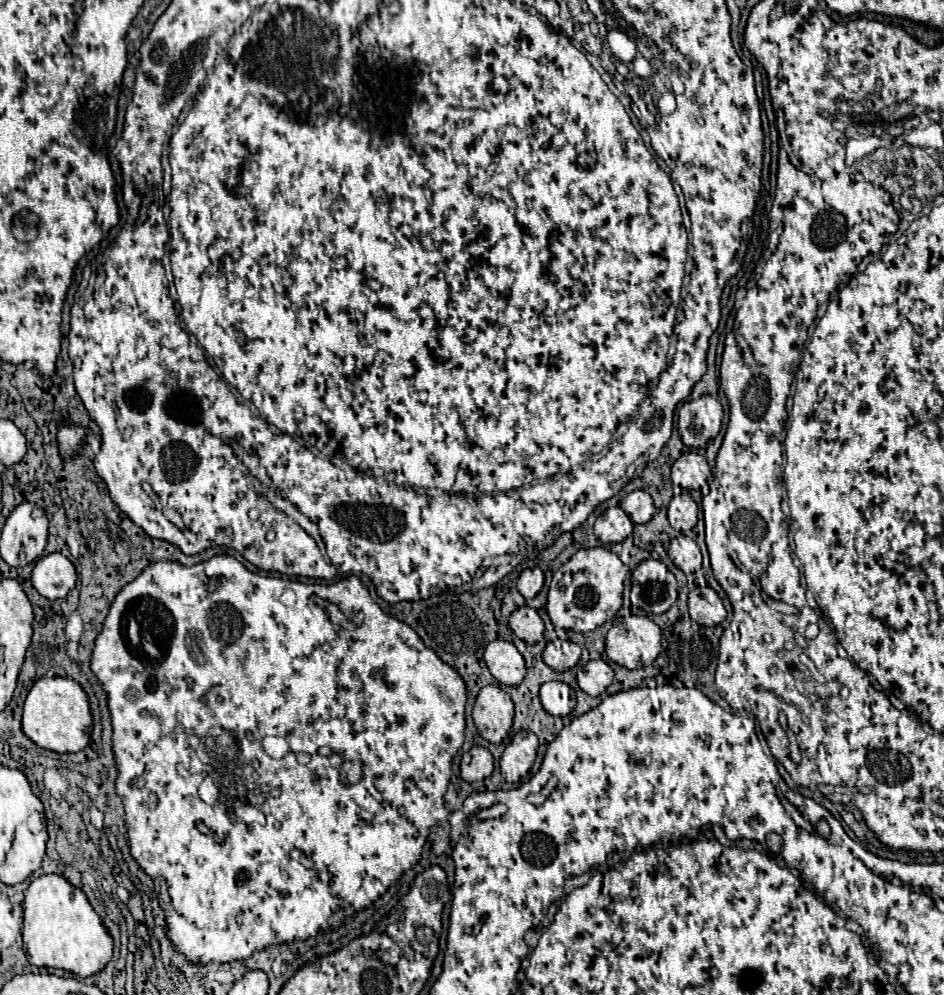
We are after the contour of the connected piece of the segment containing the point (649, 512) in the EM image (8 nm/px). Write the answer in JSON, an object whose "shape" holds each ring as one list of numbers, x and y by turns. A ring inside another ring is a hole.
{"shape":[[633,491,629,493,623,501,621,501,621,509,629,515,629,519,637,525,651,521,655,507,653,507,653,499,649,493,645,491]]}

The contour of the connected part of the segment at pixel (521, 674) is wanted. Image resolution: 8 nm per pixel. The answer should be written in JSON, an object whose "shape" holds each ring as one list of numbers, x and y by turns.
{"shape":[[493,641,485,649,485,663,491,675,507,685,517,687,525,679,525,659,509,641]]}

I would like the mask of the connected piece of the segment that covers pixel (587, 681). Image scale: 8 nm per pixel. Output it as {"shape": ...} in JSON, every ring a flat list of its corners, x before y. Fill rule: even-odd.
{"shape":[[597,659,597,661,589,661,587,665,583,665,577,673,577,681,579,681,579,687,591,695,591,697,597,697,601,693,605,693,605,689,613,683,613,669]]}

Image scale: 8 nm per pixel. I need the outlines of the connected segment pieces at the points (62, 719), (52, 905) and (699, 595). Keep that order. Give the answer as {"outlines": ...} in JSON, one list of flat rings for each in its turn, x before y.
{"outlines":[[[69,677,39,679,31,687,23,707,23,733,39,747,55,753,77,753,89,745,93,719,89,699,79,683]],[[43,875,29,885,23,899,21,931,29,963,35,967,65,969,85,979,101,971,113,955,113,939,105,931,103,921,93,911,83,891,61,875]],[[707,585,707,587,695,587,689,593,689,613,691,619,699,625,719,625,725,619,725,607,719,595]]]}

